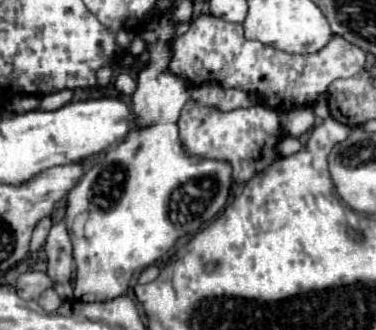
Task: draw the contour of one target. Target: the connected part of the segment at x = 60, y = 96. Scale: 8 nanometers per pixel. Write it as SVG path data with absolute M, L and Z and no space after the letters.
M64 89L64 91L58 91L58 93L46 95L40 101L40 109L42 111L54 111L54 109L60 109L62 105L66 105L70 99L72 99L72 91L70 89Z

